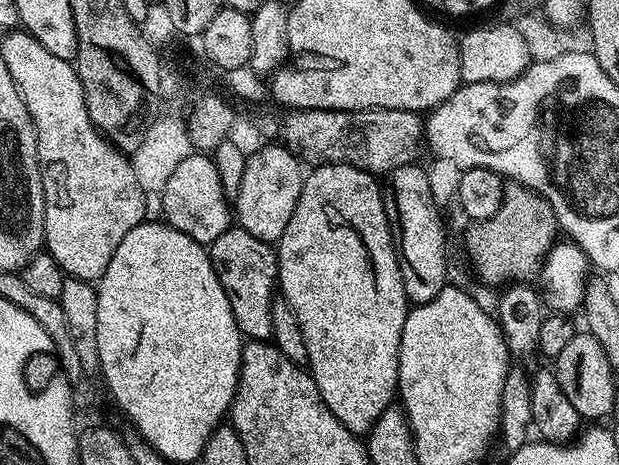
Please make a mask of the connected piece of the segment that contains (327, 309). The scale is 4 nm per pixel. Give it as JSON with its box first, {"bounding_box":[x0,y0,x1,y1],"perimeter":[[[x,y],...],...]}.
{"bounding_box":[278,164,410,436],"perimeter":[[[346,164],[318,166],[311,173],[312,175],[309,173],[305,177],[304,187],[298,196],[298,204],[294,208],[294,216],[290,216],[290,224],[286,224],[286,232],[282,232],[278,243],[278,290],[290,304],[294,316],[298,316],[298,324],[302,328],[302,336],[306,340],[306,352],[308,353],[306,366],[316,382],[322,400],[349,432],[357,436],[364,436],[371,430],[373,424],[378,420],[378,416],[382,416],[384,409],[393,405],[394,399],[397,397],[400,380],[400,341],[410,303],[406,296],[406,288],[402,284],[394,230],[388,224],[382,186],[377,175]]]}

